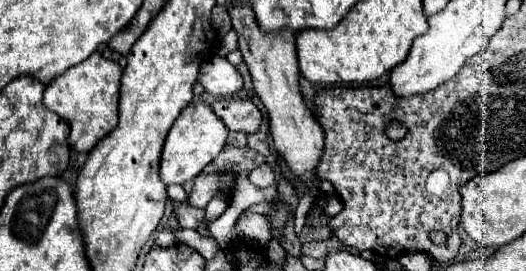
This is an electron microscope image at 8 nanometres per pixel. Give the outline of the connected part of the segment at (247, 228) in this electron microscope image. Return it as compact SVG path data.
M245 211L239 221L237 221L237 233L245 239L253 239L253 241L263 241L263 245L267 245L273 235L269 229L269 217L267 215L259 215L253 211Z

